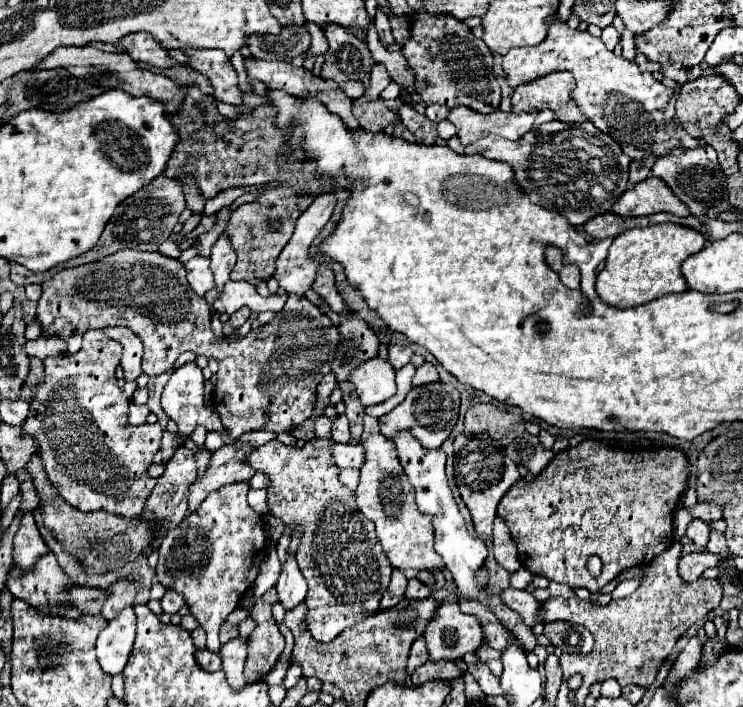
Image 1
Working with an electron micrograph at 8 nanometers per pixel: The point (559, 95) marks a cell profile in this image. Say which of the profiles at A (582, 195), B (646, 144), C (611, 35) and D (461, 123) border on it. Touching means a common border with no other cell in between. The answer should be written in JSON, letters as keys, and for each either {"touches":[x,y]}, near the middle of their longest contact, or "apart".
{"A":{"touches":[569,122]},"B":{"touches":[570,91]},"C":"apart","D":{"touches":[525,110]}}

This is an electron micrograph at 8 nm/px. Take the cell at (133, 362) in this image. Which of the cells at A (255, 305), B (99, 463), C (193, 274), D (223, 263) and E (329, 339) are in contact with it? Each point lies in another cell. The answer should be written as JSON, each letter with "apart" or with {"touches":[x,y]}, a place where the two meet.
{"A":"apart","B":{"touches":[117,341]},"C":"apart","D":"apart","E":{"touches":[135,335]}}

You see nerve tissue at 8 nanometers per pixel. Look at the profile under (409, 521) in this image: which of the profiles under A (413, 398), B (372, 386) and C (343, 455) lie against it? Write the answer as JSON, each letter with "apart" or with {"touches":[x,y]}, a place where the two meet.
{"A":{"touches":[385,436]},"B":"apart","C":{"touches":[363,454]}}

